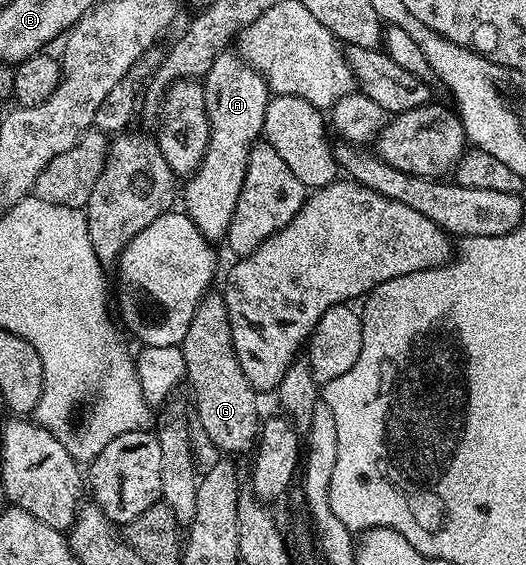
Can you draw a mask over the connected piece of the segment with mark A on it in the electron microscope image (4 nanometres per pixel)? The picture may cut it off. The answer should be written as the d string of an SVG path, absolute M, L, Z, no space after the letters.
M226 49L207 69L203 76L205 88L205 108L207 109L207 121L209 122L209 140L207 149L203 153L203 161L196 171L184 180L185 183L185 207L184 214L195 221L195 229L203 233L203 237L210 243L220 244L229 233L231 217L235 217L235 201L239 201L239 193L243 189L243 177L247 177L247 161L254 143L262 138L264 129L264 114L271 98L269 84L261 74L248 63L244 62L240 55Z

